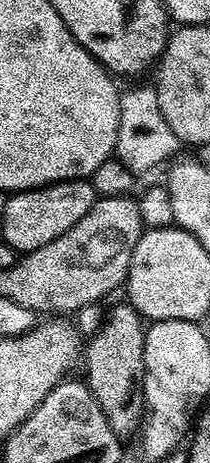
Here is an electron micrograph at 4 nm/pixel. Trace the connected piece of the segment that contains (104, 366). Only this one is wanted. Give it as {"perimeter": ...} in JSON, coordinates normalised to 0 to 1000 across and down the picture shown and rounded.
{"perimeter":[[[581,657],[495,680],[481,706],[419,732],[395,756],[395,790],[405,782],[400,823],[424,844],[452,855],[490,898],[510,898],[510,916],[557,935],[562,948],[600,950],[671,927],[671,903],[686,898],[686,730],[695,706],[681,689],[638,661]]]}

